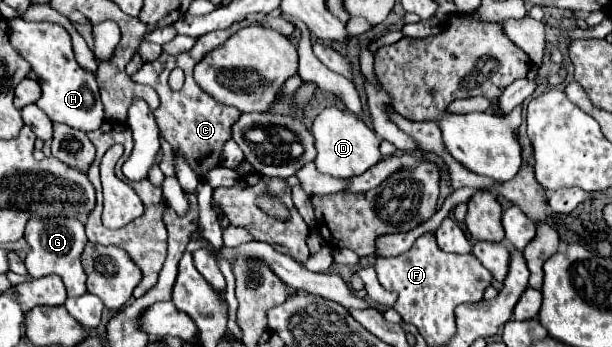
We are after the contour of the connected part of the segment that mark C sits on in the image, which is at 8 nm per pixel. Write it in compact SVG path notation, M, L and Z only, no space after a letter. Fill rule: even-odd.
M241 21L229 29L223 31L211 31L201 35L201 39L197 39L197 43L193 45L191 51L181 53L177 57L163 53L159 59L151 61L151 63L143 63L143 67L131 77L135 83L145 83L149 87L153 87L161 99L161 105L153 111L155 121L161 129L161 135L167 143L171 143L173 151L177 151L187 163L189 167L195 171L195 175L199 177L201 183L207 181L207 173L215 167L221 165L221 153L223 153L223 145L231 139L233 135L233 125L237 123L241 111L237 111L235 107L223 105L215 99L211 99L209 95L205 95L205 91L201 91L201 87L197 87L195 79L193 79L193 67L203 59L205 53L213 51L215 47L223 45L237 29L245 27L245 25L253 25L251 21ZM181 67L185 71L185 85L181 91L173 91L167 83L167 77L171 73L171 69Z

